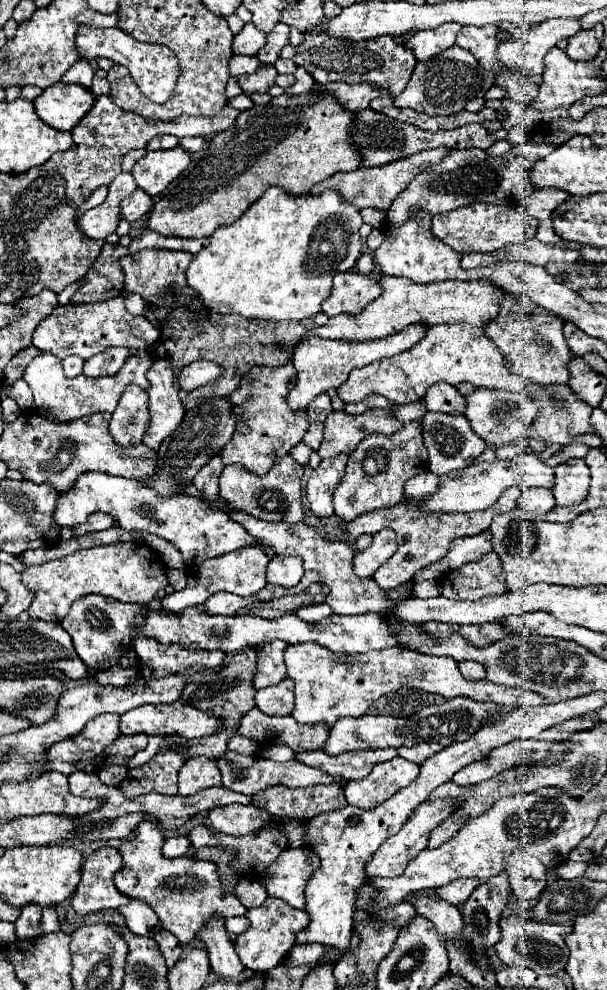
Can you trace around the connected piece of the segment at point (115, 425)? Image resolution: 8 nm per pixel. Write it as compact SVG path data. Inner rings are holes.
M136 385L126 387L110 421L110 435L118 447L140 445L148 427L148 395Z

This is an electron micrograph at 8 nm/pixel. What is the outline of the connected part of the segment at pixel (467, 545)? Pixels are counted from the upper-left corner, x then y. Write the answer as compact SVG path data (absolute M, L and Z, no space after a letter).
M482 531L474 537L462 537L462 539L454 539L450 545L450 551L444 559L432 563L430 567L424 567L422 571L418 571L414 575L414 581L420 583L424 579L434 579L444 575L446 571L458 569L474 559L480 559L484 553L492 551L492 535L490 531Z

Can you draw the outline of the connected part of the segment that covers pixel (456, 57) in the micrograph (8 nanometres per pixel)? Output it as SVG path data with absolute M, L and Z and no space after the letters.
M450 47L442 55L434 55L426 63L416 63L412 79L408 81L406 89L400 95L394 97L394 105L396 107L410 107L410 109L416 109L416 111L426 113L426 115L454 115L454 113L462 111L466 101L476 97L478 91L480 91L480 97L482 97L484 91L488 91L492 85L494 85L494 75L490 71L482 71L478 61L468 51L464 51L460 47Z

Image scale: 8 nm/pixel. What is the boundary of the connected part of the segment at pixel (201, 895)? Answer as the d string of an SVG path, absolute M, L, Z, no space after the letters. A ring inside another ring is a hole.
M142 821L134 831L134 839L126 839L118 847L118 851L122 855L124 867L114 875L116 889L132 899L144 899L156 911L162 927L168 929L172 935L176 935L176 939L180 943L184 943L184 945L190 943L198 935L200 927L210 921L210 917L228 919L228 917L236 917L236 915L246 915L246 907L234 895L234 891L226 891L222 887L222 881L218 881L218 867L214 867L214 863L198 861L192 857L190 859L166 859L162 855L162 829L158 829L156 823Z

